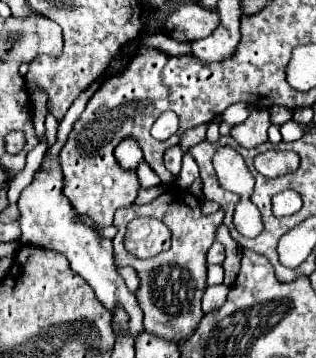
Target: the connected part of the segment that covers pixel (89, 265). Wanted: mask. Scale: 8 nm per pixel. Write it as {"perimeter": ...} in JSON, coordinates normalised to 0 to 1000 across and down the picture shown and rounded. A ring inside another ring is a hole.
{"perimeter":[[[310,221],[294,229],[275,249],[231,282],[231,293],[218,299],[218,310],[206,316],[193,349],[187,349],[187,372],[180,372],[180,399],[155,416],[155,433],[136,444],[130,472],[111,483],[104,511],[66,539],[60,550],[60,589],[66,589],[66,679],[73,684],[123,684],[142,696],[168,696],[199,707],[218,735],[225,751],[256,768],[307,818],[307,835],[320,841],[320,852],[358,874],[358,858],[383,858],[396,863],[396,874],[408,880],[402,897],[402,930],[427,947],[434,936],[446,936],[453,925],[453,880],[446,880],[446,858],[427,835],[427,824],[396,802],[389,779],[370,763],[370,746],[358,735],[358,679],[351,668],[313,662],[307,651],[294,651],[288,640],[275,640],[256,623],[237,623],[237,584],[218,573],[218,556],[193,539],[193,466],[180,450],[180,427],[193,422],[193,411],[212,394],[218,366],[231,360],[231,344],[250,332],[256,310],[269,304],[269,288],[282,282],[288,268],[307,254],[320,235]],[[313,229],[313,235],[307,232]]]}

